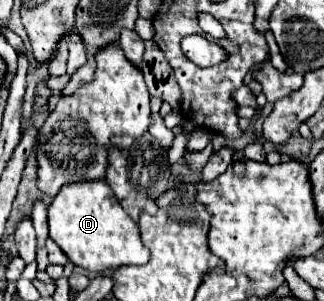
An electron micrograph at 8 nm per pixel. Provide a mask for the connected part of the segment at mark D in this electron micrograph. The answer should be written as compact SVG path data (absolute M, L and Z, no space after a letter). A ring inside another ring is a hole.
M106 181L64 185L48 207L48 227L50 239L66 253L68 261L92 273L122 265L144 265L150 257L150 251L140 239L138 223L122 209Z

